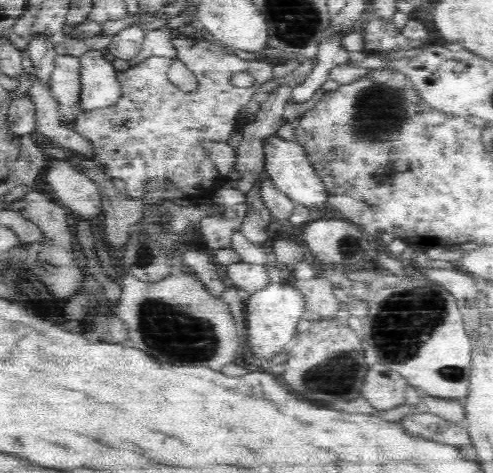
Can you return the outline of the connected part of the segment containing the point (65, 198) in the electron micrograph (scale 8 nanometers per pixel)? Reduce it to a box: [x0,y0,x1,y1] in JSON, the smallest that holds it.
[46,161,102,219]

